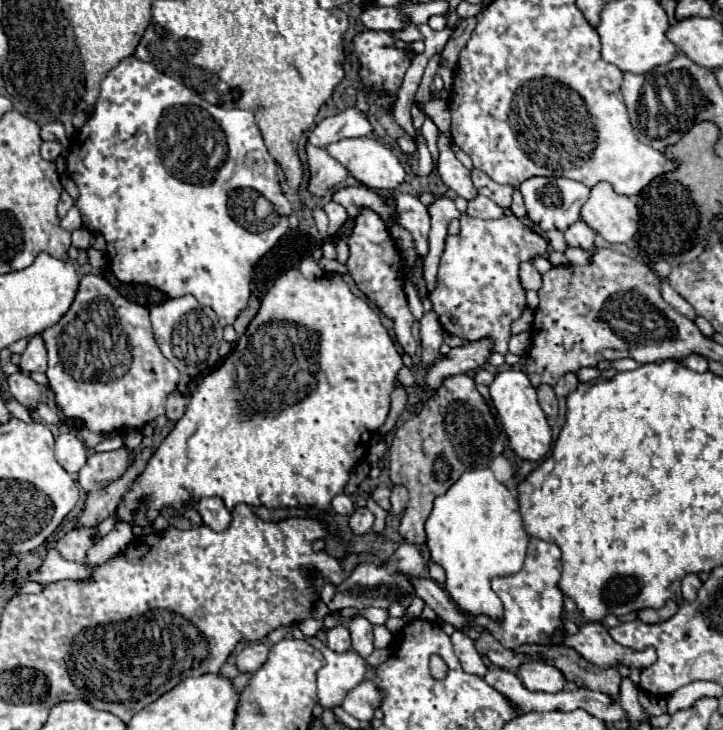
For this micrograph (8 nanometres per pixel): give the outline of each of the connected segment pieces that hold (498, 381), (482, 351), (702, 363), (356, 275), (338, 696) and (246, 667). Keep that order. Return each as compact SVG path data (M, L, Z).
M503 371L495 377L493 385L489 387L491 391L491 399L493 405L501 417L503 429L509 437L509 445L513 447L513 451L527 461L543 461L547 457L547 453L551 451L551 427L547 423L547 417L543 413L543 409L539 407L537 401L537 391L531 385L531 381L527 379L527 375L523 371Z
M483 337L479 341L471 341L463 347L455 347L449 351L447 357L441 357L425 375L423 389L437 389L445 377L477 371L489 363L493 353L493 339Z
M691 353L689 357L683 359L683 363L687 363L687 367L691 367L693 371L705 371L707 369L707 359L701 357L699 353Z
M363 209L361 215L357 217L357 221L355 221L355 227L353 227L351 237L347 239L347 243L349 243L349 251L351 251L347 267L349 267L349 273L351 273L353 281L371 301L375 301L379 305L379 309L387 317L391 317L395 321L397 341L401 343L405 353L409 353L413 357L417 353L417 347L419 347L419 343L411 335L411 325L413 325L415 319L413 319L413 315L407 307L407 299L405 299L405 293L403 293L403 281L399 277L401 255L399 255L399 249L397 249L395 241L389 235L385 223L373 211Z
M307 637L307 641L319 649L327 661L317 673L319 705L323 709L339 707L345 695L365 679L365 659L361 659L353 649L339 655L327 649L317 637Z
M257 641L257 643L249 643L239 655L237 655L237 667L239 671L249 671L255 673L257 669L263 667L263 663L267 661L271 645L265 641Z

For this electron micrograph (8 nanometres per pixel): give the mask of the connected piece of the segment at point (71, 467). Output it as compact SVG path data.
M75 433L59 435L59 439L55 441L55 459L67 473L77 475L77 471L85 465L87 459L87 449L83 439L77 437Z

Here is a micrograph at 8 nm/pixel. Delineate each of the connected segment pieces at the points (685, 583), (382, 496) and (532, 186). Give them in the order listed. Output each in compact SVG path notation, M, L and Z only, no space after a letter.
M695 573L685 575L683 581L681 581L681 593L683 593L683 597L685 597L687 601L693 601L693 599L695 599L699 587L701 587L701 579L699 579Z
M379 485L371 495L373 495L373 499L375 499L375 503L377 503L379 507L383 507L385 511L389 509L389 495L391 495L391 491L389 491L385 485Z
M531 177L521 183L519 187L525 207L527 207L527 217L543 231L547 229L559 229L565 231L569 225L577 223L581 219L581 207L589 199L591 189L583 183L563 179L563 177Z

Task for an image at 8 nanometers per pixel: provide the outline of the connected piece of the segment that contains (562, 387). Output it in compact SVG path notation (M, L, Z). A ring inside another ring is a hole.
M567 373L567 375L563 375L563 377L559 379L559 383L555 385L555 393L557 393L557 397L567 397L571 391L577 389L577 385L579 385L579 381L577 381L575 373Z

